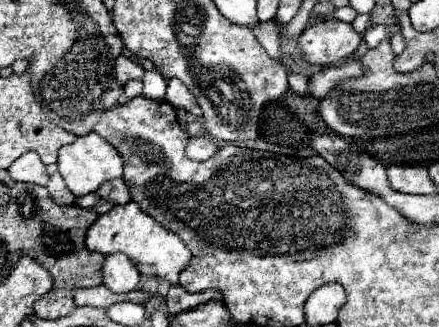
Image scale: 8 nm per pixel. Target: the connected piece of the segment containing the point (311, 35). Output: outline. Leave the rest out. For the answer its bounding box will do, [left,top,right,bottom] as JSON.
[296,22,362,66]

